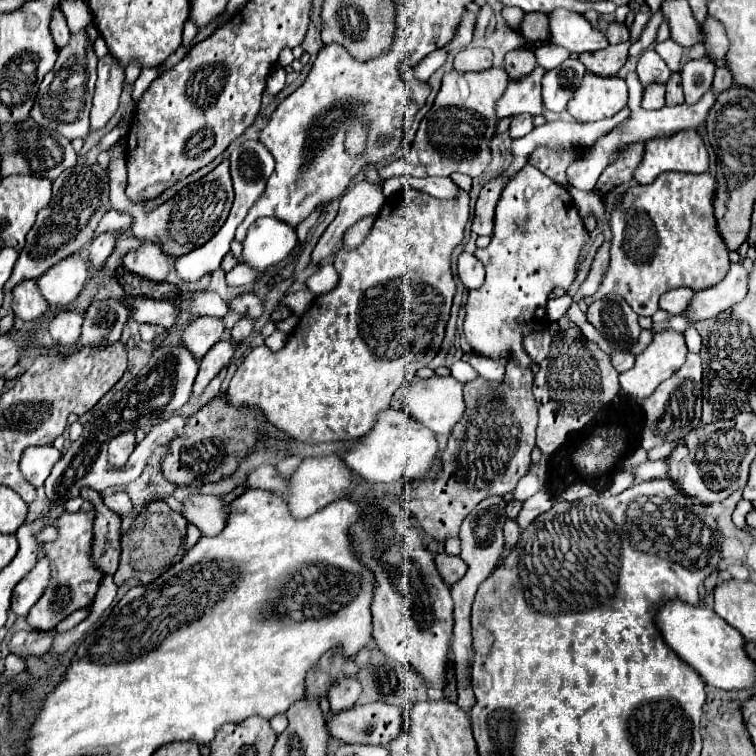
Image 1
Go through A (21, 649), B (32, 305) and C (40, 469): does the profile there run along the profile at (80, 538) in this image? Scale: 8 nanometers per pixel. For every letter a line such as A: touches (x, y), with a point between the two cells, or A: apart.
A: touches (39, 630)
B: apart
C: apart

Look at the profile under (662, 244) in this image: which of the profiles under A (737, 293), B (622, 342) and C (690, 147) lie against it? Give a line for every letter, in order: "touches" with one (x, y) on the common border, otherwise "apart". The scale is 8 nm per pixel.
A: touches (717, 282)
B: touches (622, 298)
C: touches (674, 171)

